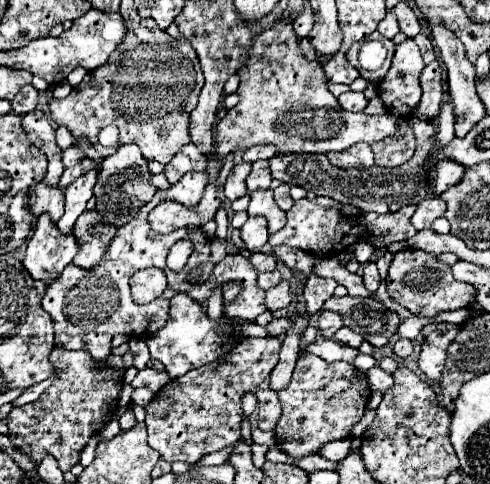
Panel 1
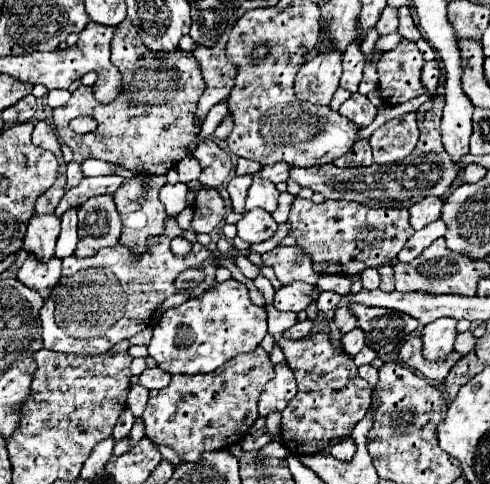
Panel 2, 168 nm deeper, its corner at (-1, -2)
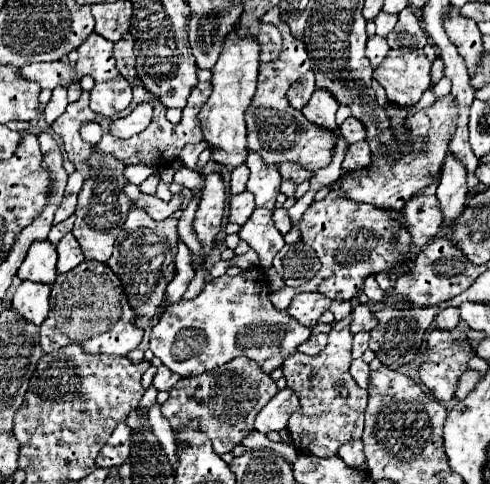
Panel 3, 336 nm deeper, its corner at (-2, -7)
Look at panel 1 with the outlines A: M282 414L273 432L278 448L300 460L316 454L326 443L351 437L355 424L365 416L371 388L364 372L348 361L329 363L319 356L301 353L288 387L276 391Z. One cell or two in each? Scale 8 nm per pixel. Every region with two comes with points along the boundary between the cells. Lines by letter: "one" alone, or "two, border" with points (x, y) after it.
A: one

